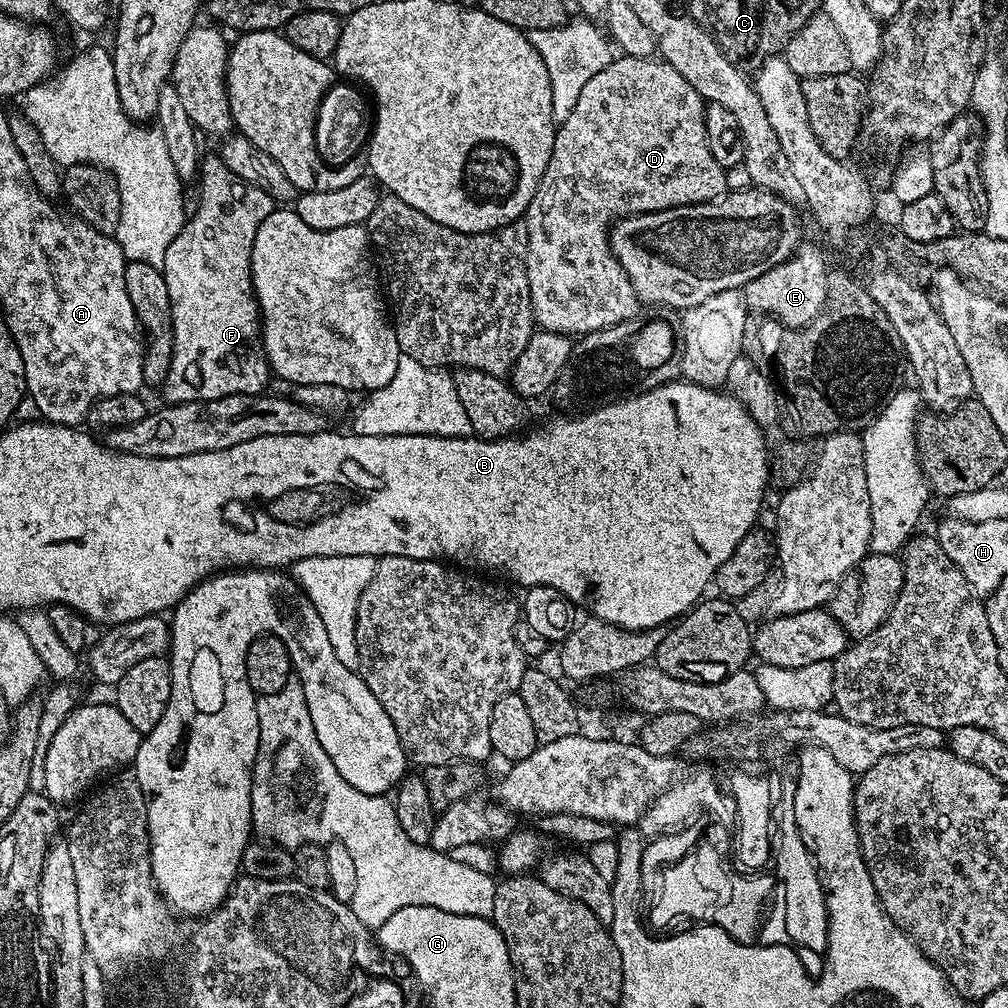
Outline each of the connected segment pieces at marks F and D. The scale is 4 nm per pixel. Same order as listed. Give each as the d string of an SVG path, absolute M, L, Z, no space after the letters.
M205 155L200 161L200 201L196 213L187 217L184 228L166 246L162 269L166 290L170 290L172 325L174 326L174 358L162 386L168 404L185 404L199 400L226 398L234 394L261 395L268 384L270 369L260 338L260 307L252 285L252 247L258 226L274 211L274 202L258 186L247 184L219 155Z
M621 55L602 70L598 70L598 74L594 74L594 78L590 78L590 82L582 86L578 94L578 103L574 105L574 110L570 110L570 118L559 121L554 138L554 150L546 166L546 174L542 174L542 182L538 182L538 190L534 190L534 198L530 198L530 206L522 217L528 231L526 278L530 282L532 318L543 331L579 338L615 324L635 321L636 311L642 307L642 301L637 296L626 270L622 270L618 258L612 253L610 229L616 221L626 216L641 216L644 212L661 212L667 208L687 204L706 204L719 200L729 191L726 170L718 166L714 154L710 154L710 142L706 142L705 107L706 102L698 94L698 90L694 90L694 86L690 86L690 82L686 82L686 78L682 78L682 74L674 70L674 66L664 63L660 58Z

